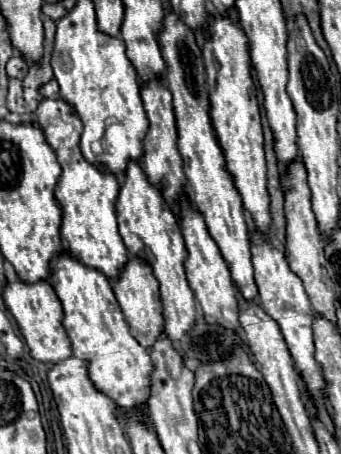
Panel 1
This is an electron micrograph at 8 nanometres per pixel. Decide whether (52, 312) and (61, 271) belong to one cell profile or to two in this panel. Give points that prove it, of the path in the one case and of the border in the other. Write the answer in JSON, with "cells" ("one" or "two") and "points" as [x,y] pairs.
{"cells":"two","points":[[50,281],[64,310],[62,325],[70,338],[73,356]]}

